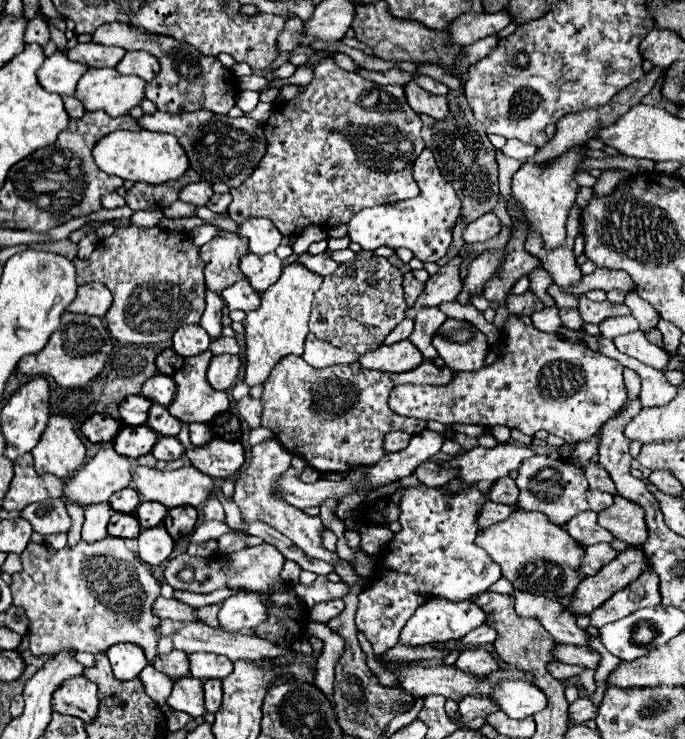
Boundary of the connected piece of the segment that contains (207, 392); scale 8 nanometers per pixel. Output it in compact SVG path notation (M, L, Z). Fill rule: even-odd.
M211 349L203 351L201 355L189 357L189 359L185 359L183 369L179 369L173 375L173 379L177 383L177 393L175 393L173 403L169 405L169 413L175 415L179 421L185 421L185 423L209 423L215 415L229 409L227 393L213 389L209 385L209 381L207 381L207 359L211 359L211 357L213 357Z

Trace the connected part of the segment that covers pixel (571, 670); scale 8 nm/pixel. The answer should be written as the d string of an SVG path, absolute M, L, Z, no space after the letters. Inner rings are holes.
M551 661L551 663L547 665L547 669L549 669L549 673L551 673L555 679L559 679L559 681L565 681L565 679L569 679L569 677L575 677L575 675L579 675L579 673L583 671L581 665L567 665L567 663L561 663L561 661Z

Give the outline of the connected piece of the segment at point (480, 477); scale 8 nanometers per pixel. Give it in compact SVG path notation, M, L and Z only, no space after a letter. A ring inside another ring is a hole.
M497 443L493 449L475 447L449 461L443 467L459 467L459 479L465 485L477 485L481 491L489 491L497 479L509 477L521 463L537 455L531 447L519 443Z

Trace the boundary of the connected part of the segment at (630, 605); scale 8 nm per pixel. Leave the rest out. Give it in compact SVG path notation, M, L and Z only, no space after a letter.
M645 571L637 581L633 581L629 587L617 591L613 597L609 597L603 605L599 605L589 617L591 625L601 629L607 623L613 623L617 619L623 619L631 615L633 611L641 607L659 605L659 577L655 571Z

